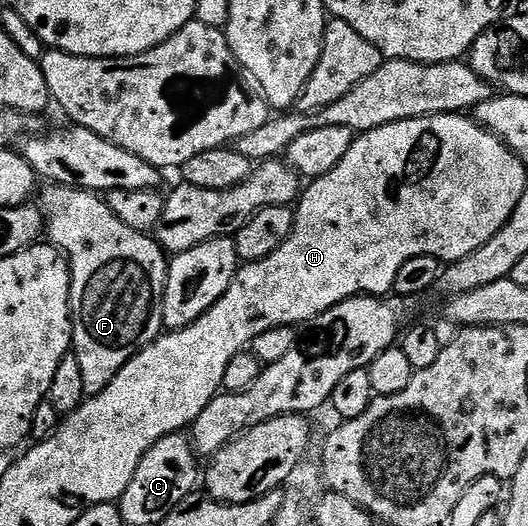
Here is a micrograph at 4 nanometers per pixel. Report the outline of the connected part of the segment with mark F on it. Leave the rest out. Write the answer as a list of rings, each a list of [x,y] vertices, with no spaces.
[[[47,187],[43,193],[45,237],[60,250],[71,267],[71,340],[73,355],[81,363],[87,397],[95,397],[138,353],[164,332],[163,288],[167,285],[168,258],[154,236],[125,227],[100,194],[74,187]]]

